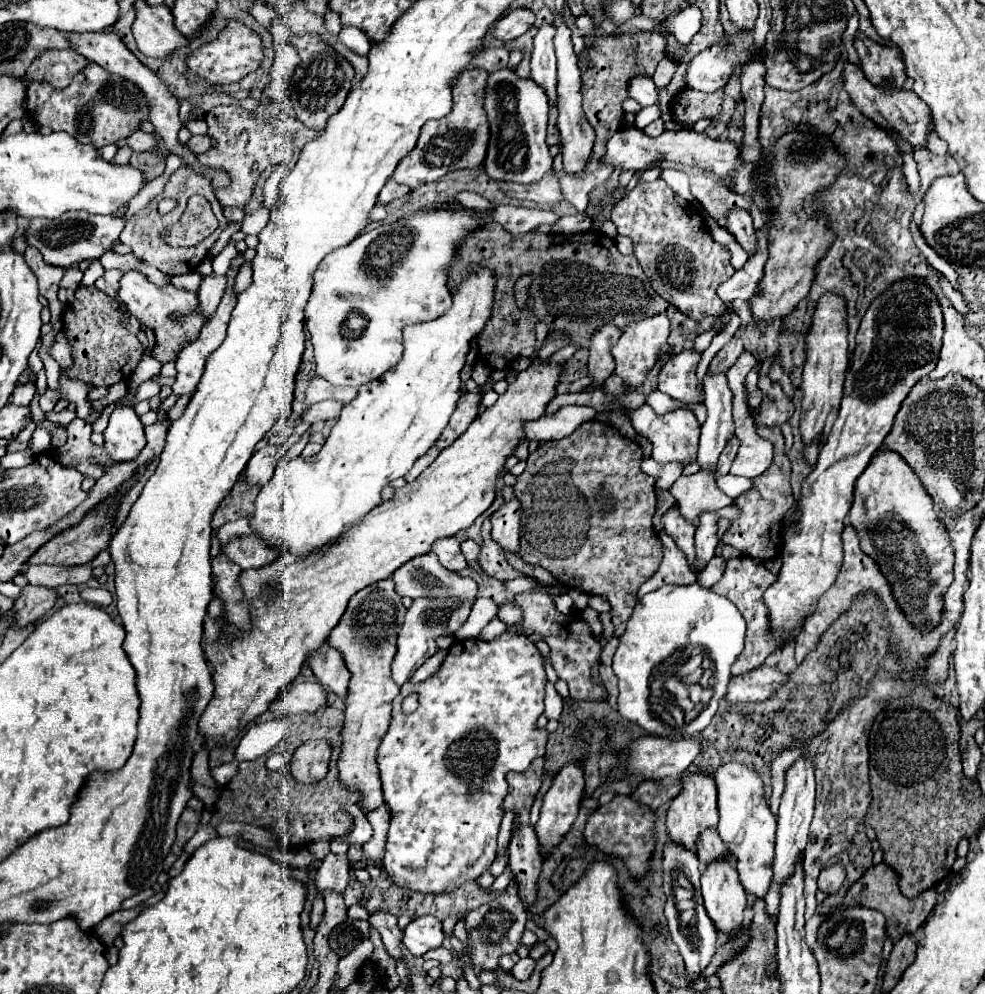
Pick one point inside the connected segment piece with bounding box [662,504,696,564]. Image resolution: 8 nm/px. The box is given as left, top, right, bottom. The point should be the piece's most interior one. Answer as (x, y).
(682, 531)

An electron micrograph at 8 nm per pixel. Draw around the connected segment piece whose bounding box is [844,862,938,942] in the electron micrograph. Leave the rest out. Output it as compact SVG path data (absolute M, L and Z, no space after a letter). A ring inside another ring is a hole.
M880 862L876 866L870 866L864 872L864 876L850 886L850 890L848 890L846 898L844 898L844 908L866 906L866 908L882 912L886 916L886 934L890 934L894 938L894 942L896 942L904 932L914 932L918 926L922 926L926 922L926 916L934 908L936 898L938 898L938 892L936 892L934 886L920 892L920 896L916 896L916 898L902 896L900 888L898 888L898 874L886 862Z

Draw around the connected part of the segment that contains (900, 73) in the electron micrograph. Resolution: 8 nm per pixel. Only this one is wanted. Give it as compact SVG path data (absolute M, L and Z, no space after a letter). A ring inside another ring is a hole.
M858 32L854 38L854 48L860 56L862 70L870 82L882 84L884 80L890 80L894 86L898 84L898 88L904 86L906 68L902 64L902 54L896 46L878 44Z

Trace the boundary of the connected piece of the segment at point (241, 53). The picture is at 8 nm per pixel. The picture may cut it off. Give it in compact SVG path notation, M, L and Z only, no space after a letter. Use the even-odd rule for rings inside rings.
M230 18L228 24L220 30L216 40L206 42L204 46L200 46L198 50L188 54L186 64L200 78L204 78L204 80L208 80L208 82L212 82L216 86L224 86L224 84L240 82L250 72L258 70L262 60L264 60L262 38L254 30L250 30L246 24L238 22L236 18Z

